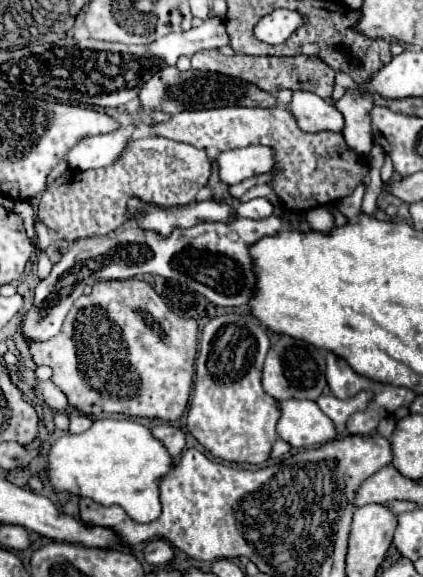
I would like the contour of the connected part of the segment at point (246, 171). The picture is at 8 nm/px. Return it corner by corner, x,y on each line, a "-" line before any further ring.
252,145
244,149
224,151
218,155
216,163
220,169
220,179
228,185
238,185
248,177
272,171
272,167
276,165
276,157
272,155
270,147

